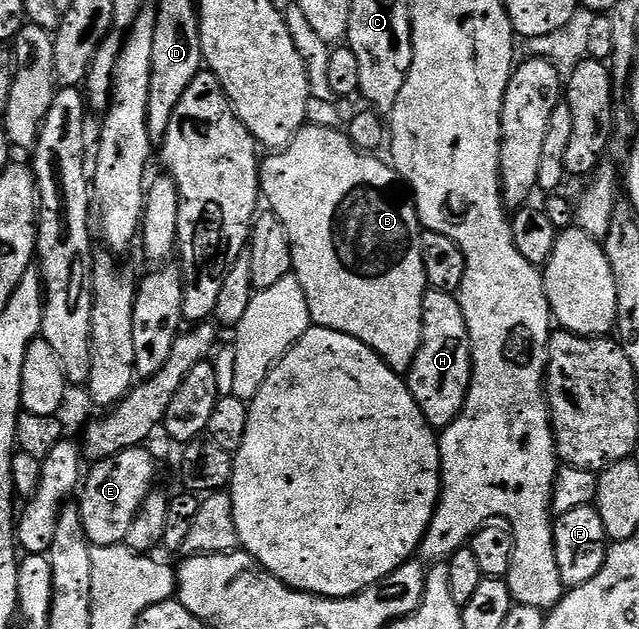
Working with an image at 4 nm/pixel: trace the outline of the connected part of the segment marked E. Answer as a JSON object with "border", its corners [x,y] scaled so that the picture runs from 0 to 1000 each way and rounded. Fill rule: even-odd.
{"border":[[[228,711],[188,717],[178,727],[149,733],[139,741],[125,771],[128,792],[119,797],[122,817],[135,846],[135,859],[142,868],[188,866],[196,862],[200,838],[219,812],[225,793],[243,776],[247,739]]]}

